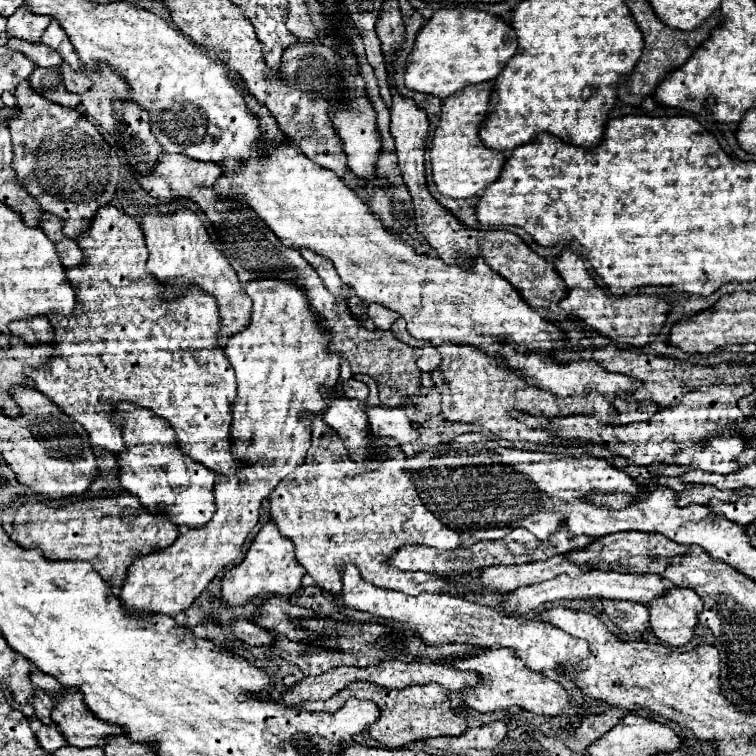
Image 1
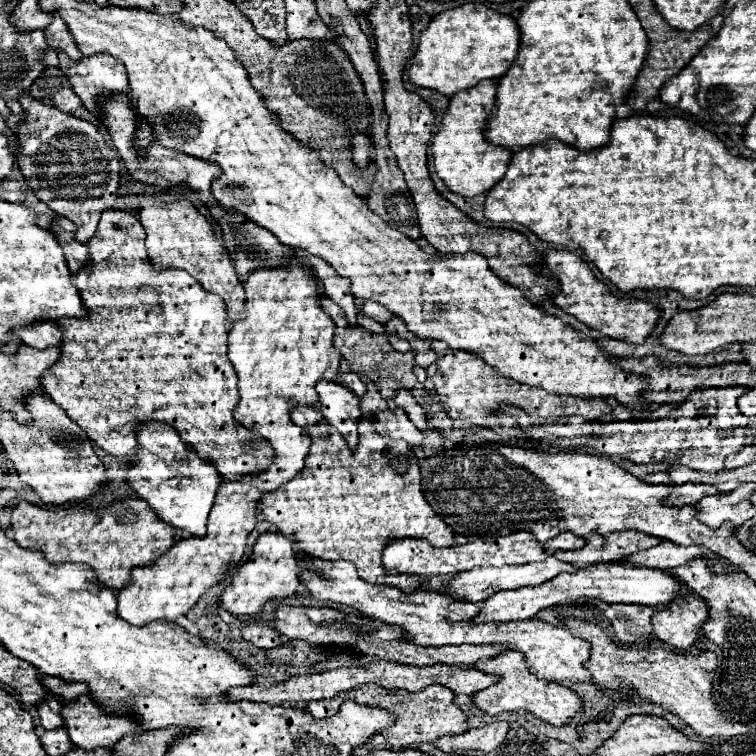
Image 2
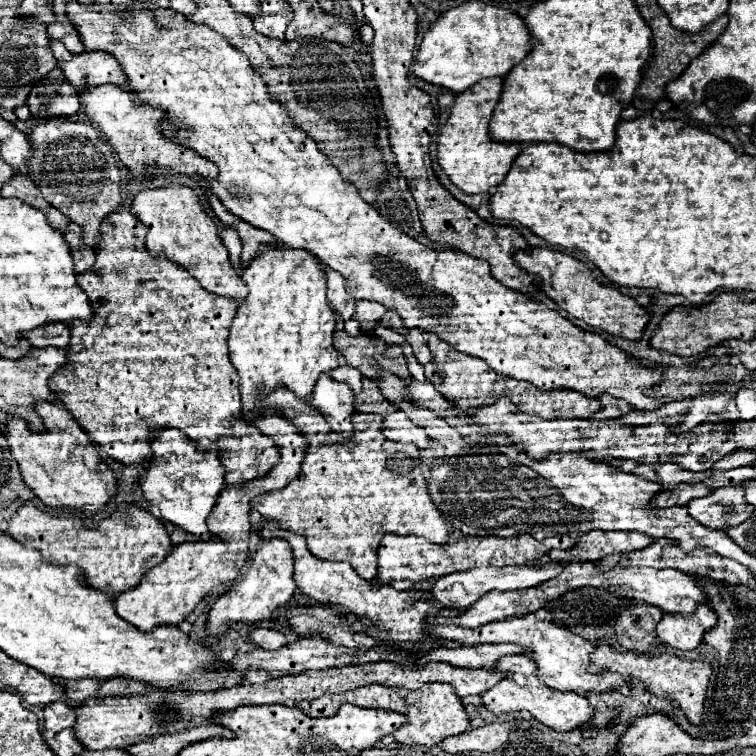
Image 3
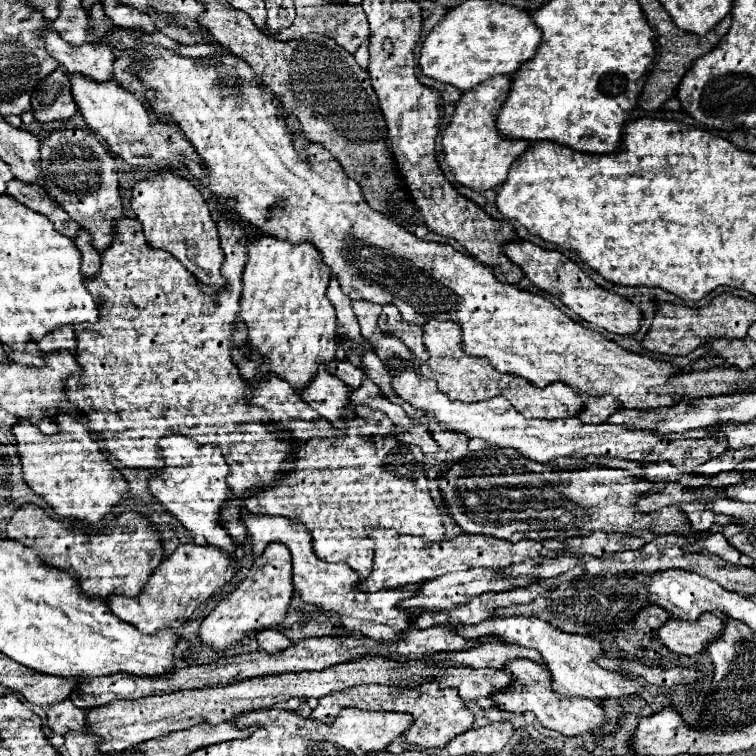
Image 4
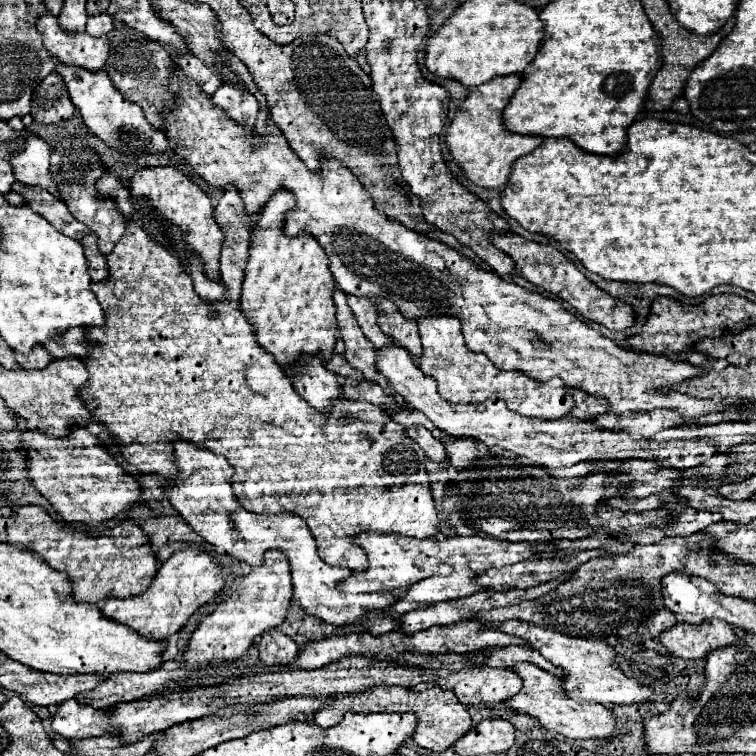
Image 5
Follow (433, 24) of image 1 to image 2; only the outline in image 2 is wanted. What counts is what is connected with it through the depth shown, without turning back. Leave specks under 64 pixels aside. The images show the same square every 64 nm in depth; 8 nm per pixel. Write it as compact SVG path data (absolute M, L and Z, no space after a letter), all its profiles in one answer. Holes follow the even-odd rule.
M466 2L440 12L422 32L414 62L410 60L408 80L418 88L430 88L452 96L476 86L484 78L500 78L518 56L520 28L510 18L480 2Z

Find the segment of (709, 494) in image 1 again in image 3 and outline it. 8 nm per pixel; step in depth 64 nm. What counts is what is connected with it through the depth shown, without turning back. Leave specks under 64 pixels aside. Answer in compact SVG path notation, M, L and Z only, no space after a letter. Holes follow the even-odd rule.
M678 484L676 488L672 490L666 490L666 492L660 492L652 504L654 506L686 506L690 500L694 498L702 498L706 494L710 494L712 488L708 488L706 484Z

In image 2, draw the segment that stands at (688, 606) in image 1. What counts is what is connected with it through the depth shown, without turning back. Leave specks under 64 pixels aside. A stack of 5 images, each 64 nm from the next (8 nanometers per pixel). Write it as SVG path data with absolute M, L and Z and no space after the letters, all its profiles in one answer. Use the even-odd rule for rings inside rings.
M694 594L692 600L680 600L680 604L672 604L672 608L658 608L656 616L652 616L652 626L658 640L686 650L694 644L706 618L706 602Z

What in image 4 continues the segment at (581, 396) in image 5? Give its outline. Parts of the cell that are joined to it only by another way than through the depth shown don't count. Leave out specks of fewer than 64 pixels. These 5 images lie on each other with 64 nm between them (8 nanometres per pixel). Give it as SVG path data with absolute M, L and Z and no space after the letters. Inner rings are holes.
M604 394L604 396L584 396L584 410L582 414L578 414L578 418L586 424L602 424L608 420L608 416L612 416L614 412L622 410L622 404L618 398Z

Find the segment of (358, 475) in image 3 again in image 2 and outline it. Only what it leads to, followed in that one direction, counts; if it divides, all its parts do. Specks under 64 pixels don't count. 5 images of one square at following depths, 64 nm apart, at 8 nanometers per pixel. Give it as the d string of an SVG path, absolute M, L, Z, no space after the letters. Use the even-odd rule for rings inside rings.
M294 406L291 418L308 432L310 451L304 470L294 480L268 492L268 496L260 500L262 516L274 524L278 532L290 536L296 548L310 558L350 560L366 582L416 592L420 582L424 582L418 576L384 572L382 550L388 546L388 540L422 538L438 548L454 546L452 528L434 514L420 490L418 458L372 454L372 462L364 464L358 462L356 454L350 452L347 442L335 427L327 424L320 411L309 406Z

